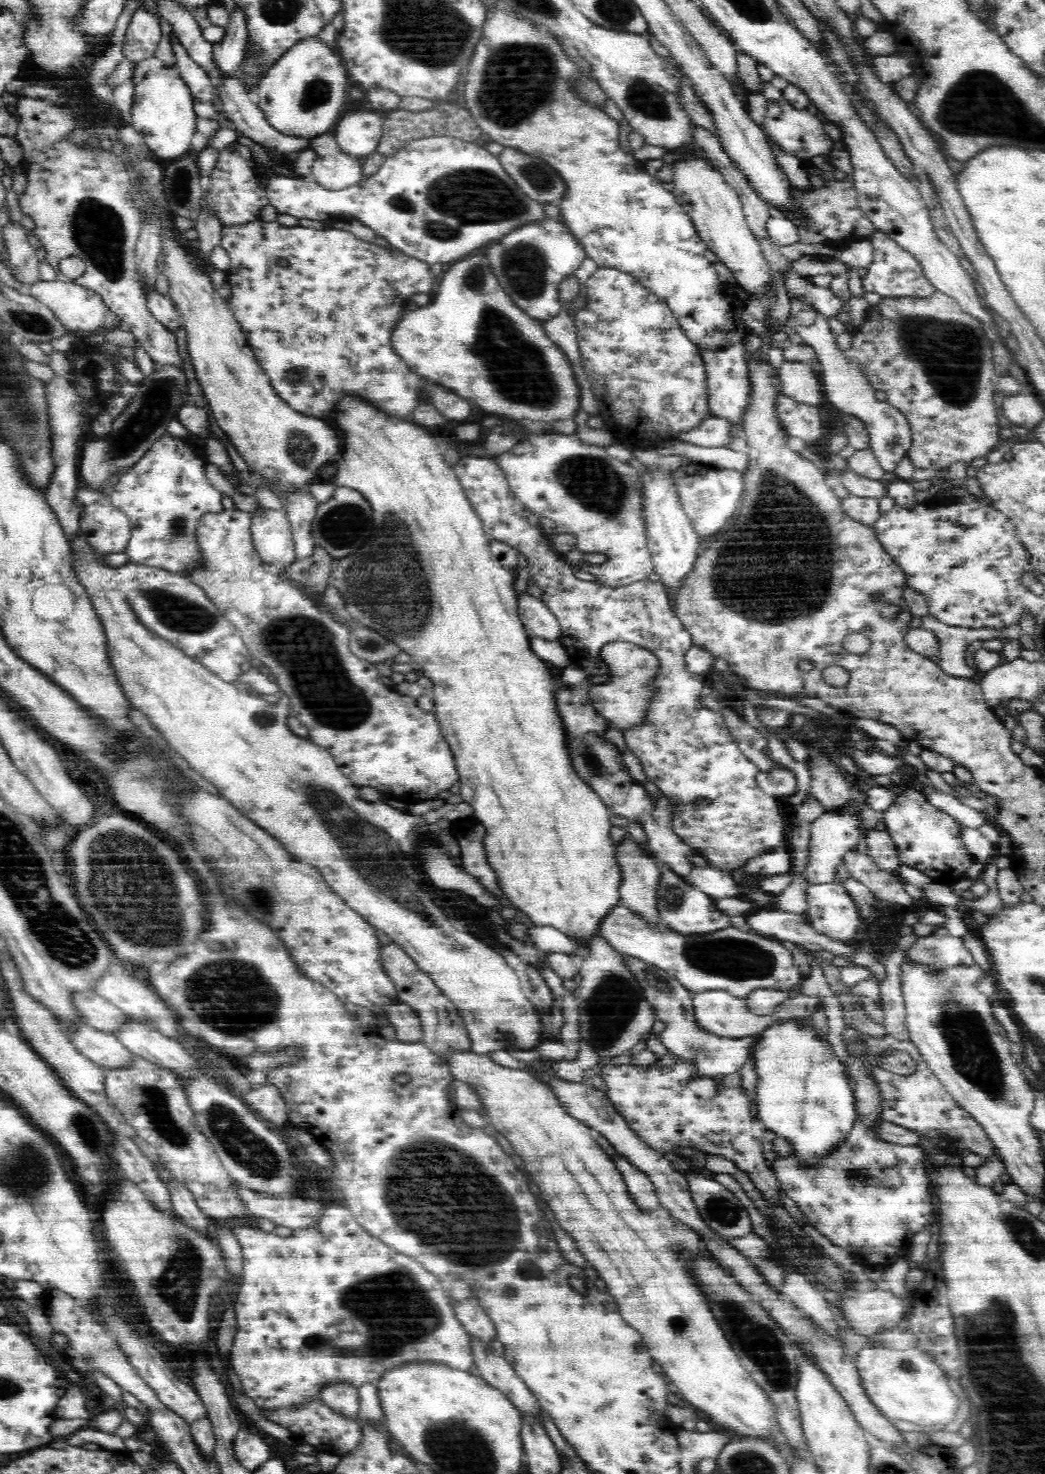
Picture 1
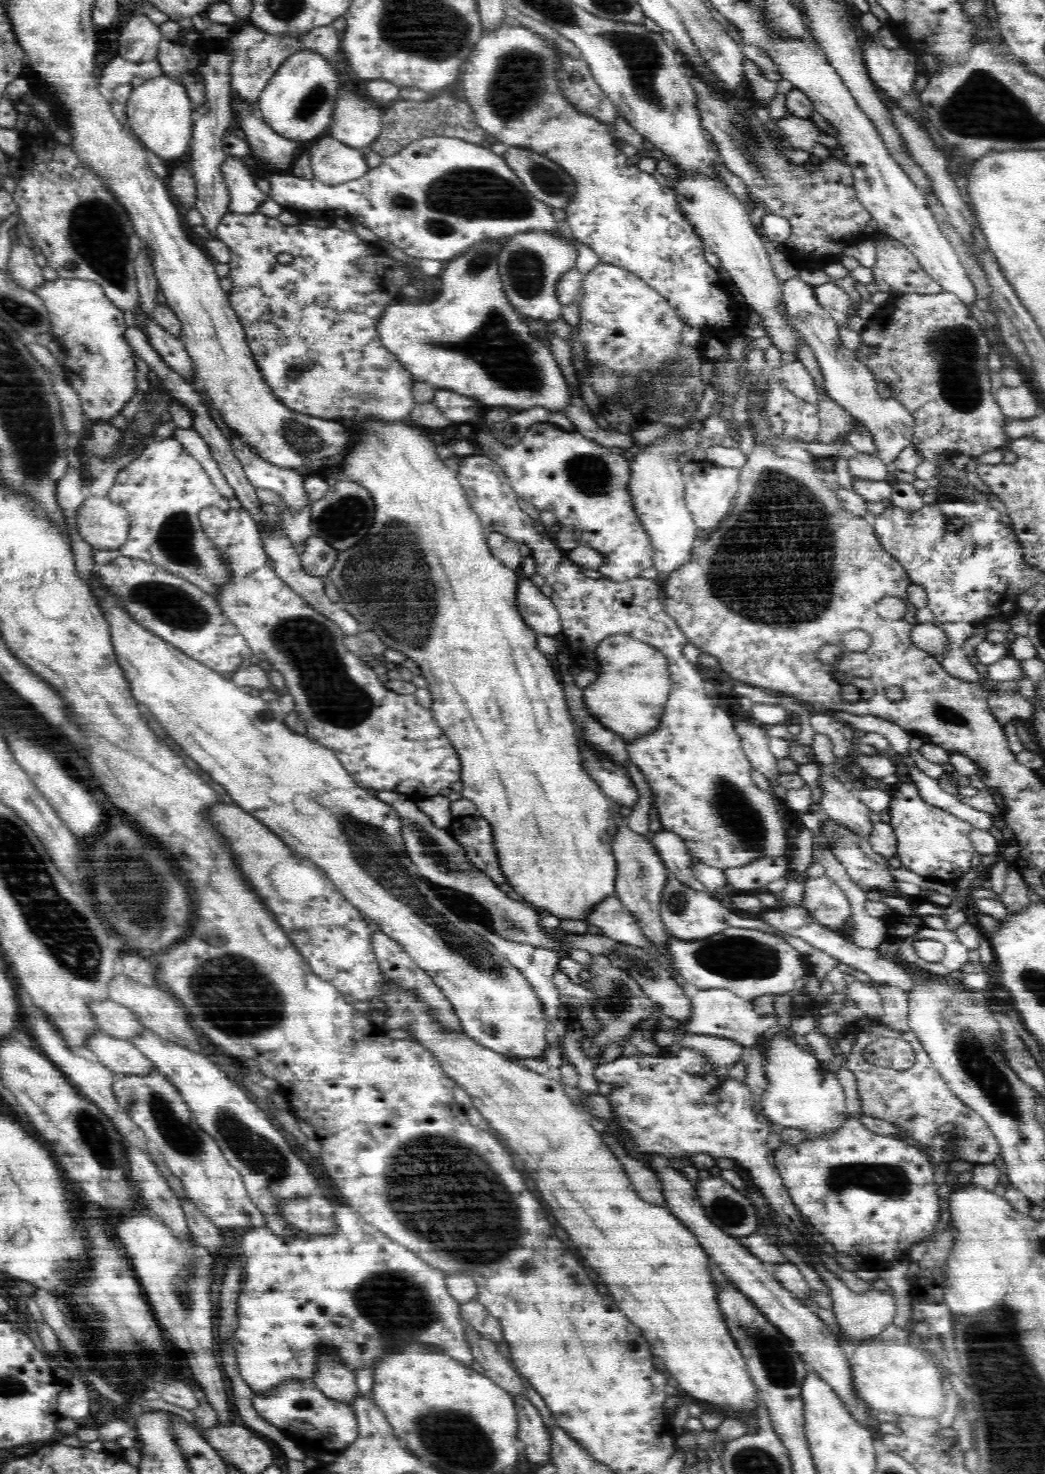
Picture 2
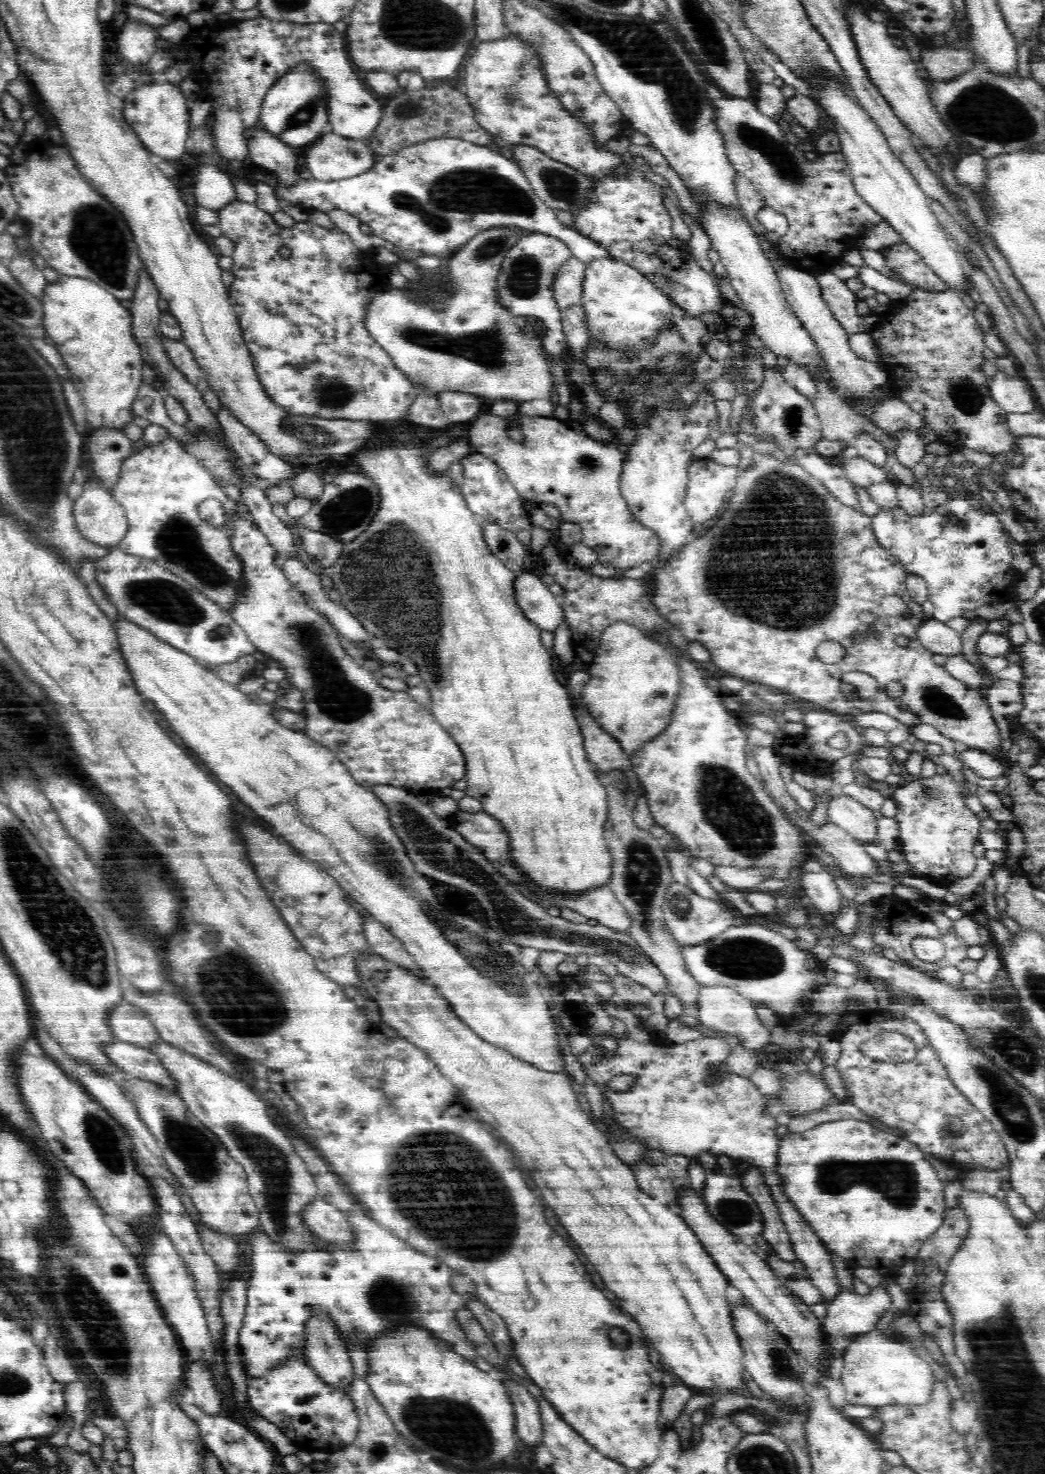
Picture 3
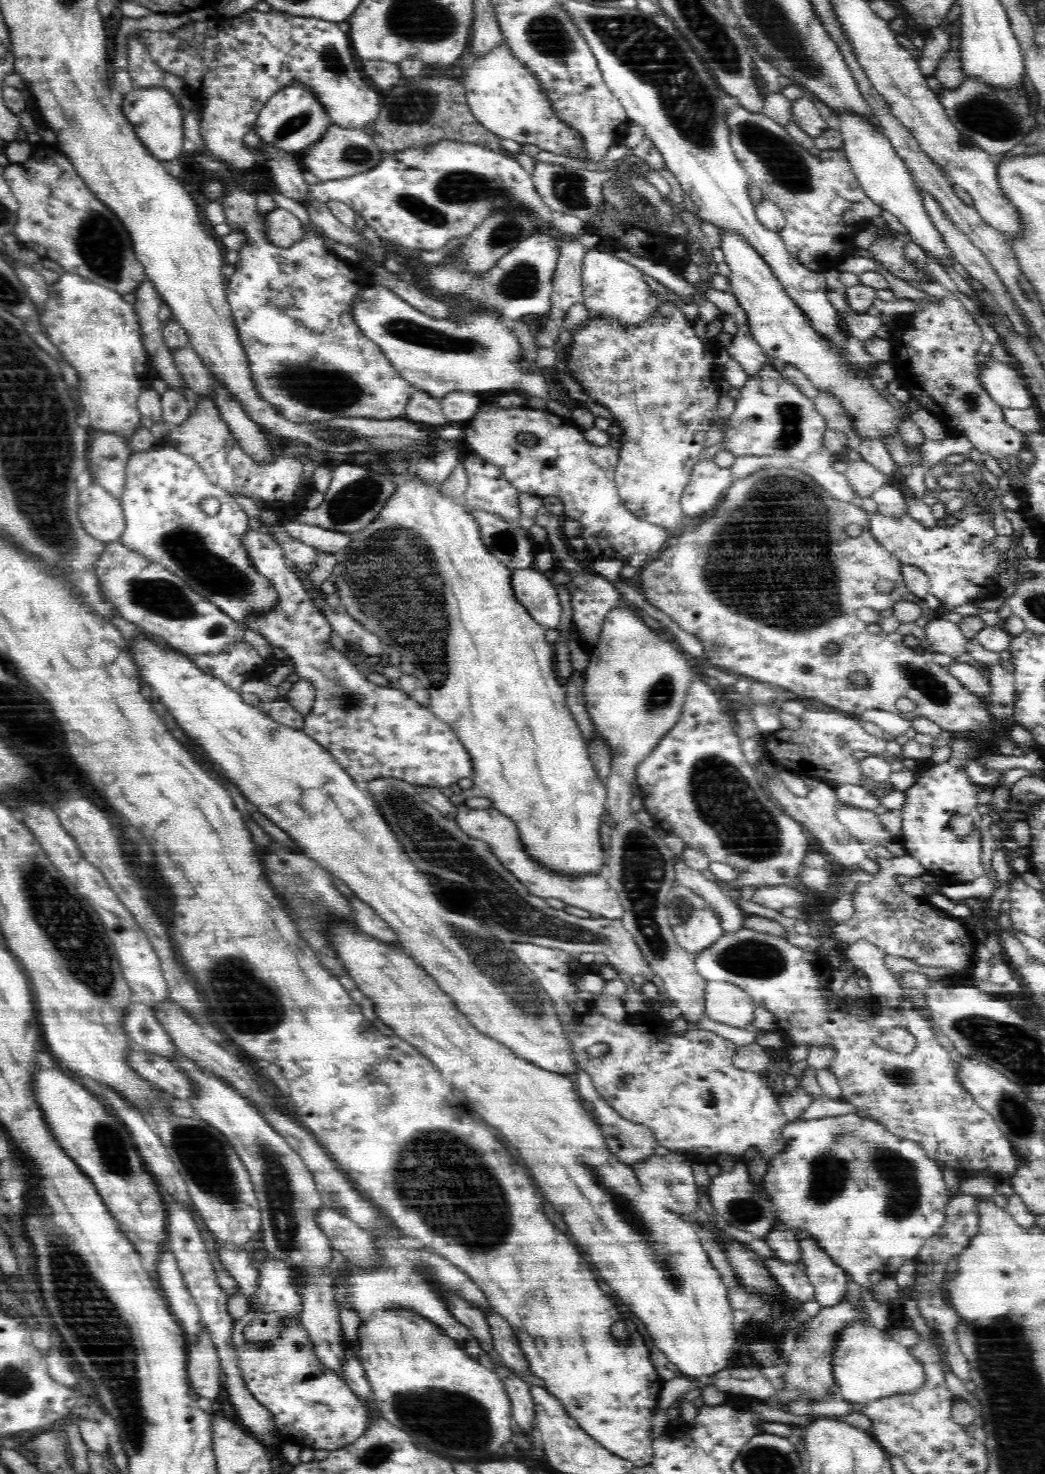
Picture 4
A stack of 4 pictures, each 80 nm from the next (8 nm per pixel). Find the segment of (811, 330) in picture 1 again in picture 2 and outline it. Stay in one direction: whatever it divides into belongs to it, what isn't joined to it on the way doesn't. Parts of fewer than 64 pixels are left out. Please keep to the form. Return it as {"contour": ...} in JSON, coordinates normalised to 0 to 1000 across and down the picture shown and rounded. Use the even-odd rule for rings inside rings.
{"contour":[[[765,187],[754,189],[747,193],[750,198],[751,208],[754,209],[754,214],[764,217],[767,212],[774,213],[774,216],[765,216],[761,223],[768,226],[773,235],[776,235],[789,256],[789,265],[792,271],[806,275],[811,281],[823,286],[830,293],[837,297],[838,304],[841,304],[840,311],[852,316],[856,312],[865,306],[875,297],[875,288],[877,284],[871,282],[865,275],[860,275],[856,271],[842,270],[839,266],[841,261],[838,255],[831,248],[818,242],[817,238],[811,237],[807,234],[803,220],[794,214],[794,212],[786,207],[780,201],[779,195],[767,191]]]}

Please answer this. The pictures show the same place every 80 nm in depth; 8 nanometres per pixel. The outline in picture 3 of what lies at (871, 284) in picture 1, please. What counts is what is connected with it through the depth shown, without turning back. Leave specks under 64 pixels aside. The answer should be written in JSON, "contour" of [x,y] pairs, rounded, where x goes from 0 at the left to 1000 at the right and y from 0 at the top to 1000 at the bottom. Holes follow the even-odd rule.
{"contour":[[[863,164],[849,169],[842,168],[841,170],[848,177],[848,180],[857,186],[857,189],[867,191],[871,195],[892,198],[906,197],[906,193],[884,179],[882,174],[871,166]]]}

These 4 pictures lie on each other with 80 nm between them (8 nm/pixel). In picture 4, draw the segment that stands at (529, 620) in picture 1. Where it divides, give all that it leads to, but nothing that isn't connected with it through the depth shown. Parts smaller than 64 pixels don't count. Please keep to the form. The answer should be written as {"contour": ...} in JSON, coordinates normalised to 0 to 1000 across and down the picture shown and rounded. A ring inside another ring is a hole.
{"contour":[[[512,385],[490,387],[490,398],[494,407],[501,411],[507,418],[524,427],[536,423],[538,411],[527,389]]]}

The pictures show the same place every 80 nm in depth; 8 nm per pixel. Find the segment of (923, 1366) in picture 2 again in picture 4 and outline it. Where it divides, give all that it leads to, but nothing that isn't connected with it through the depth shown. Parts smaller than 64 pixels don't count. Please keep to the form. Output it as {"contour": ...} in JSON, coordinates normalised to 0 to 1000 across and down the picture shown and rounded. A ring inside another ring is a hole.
{"contour":[[[819,897],[813,901],[808,900],[802,904],[800,908],[802,909],[800,909],[798,916],[796,916],[797,934],[805,942],[808,950],[812,952],[827,953],[832,950],[838,950],[854,947],[854,946],[869,946],[869,944],[876,944],[884,937],[882,926],[875,922],[869,915],[852,909],[844,902],[838,902],[833,898]]]}

